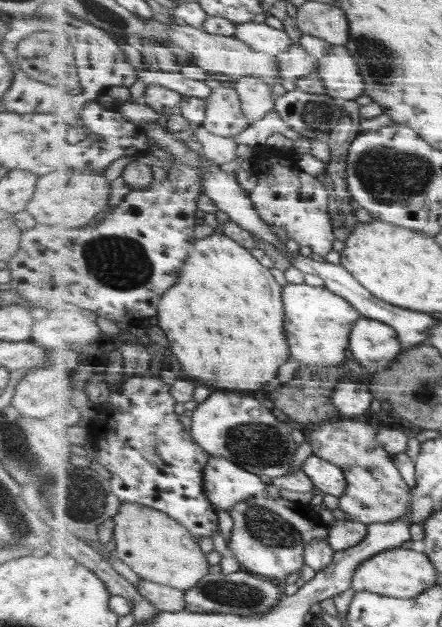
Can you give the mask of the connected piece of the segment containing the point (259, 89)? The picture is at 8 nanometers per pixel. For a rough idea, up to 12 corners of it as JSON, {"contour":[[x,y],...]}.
{"contour":[[261,77],[235,80],[252,123],[276,110],[273,86]]}

